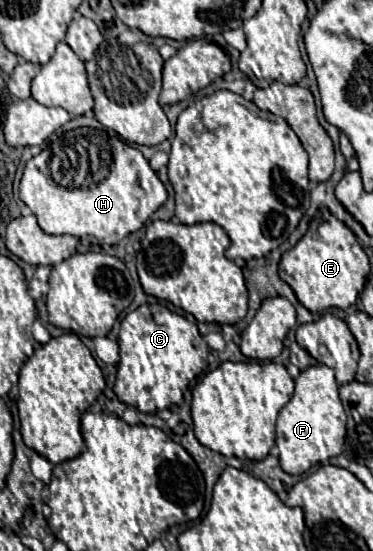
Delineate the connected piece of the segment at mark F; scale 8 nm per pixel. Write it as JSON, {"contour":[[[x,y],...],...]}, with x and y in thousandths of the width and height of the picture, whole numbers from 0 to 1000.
{"contour":[[[850,661],[802,679],[791,690],[791,715],[759,737],[743,759],[743,813],[748,842],[769,860],[818,860],[834,846],[866,842],[920,820],[930,751],[909,726],[909,701],[898,675],[882,664]]]}

